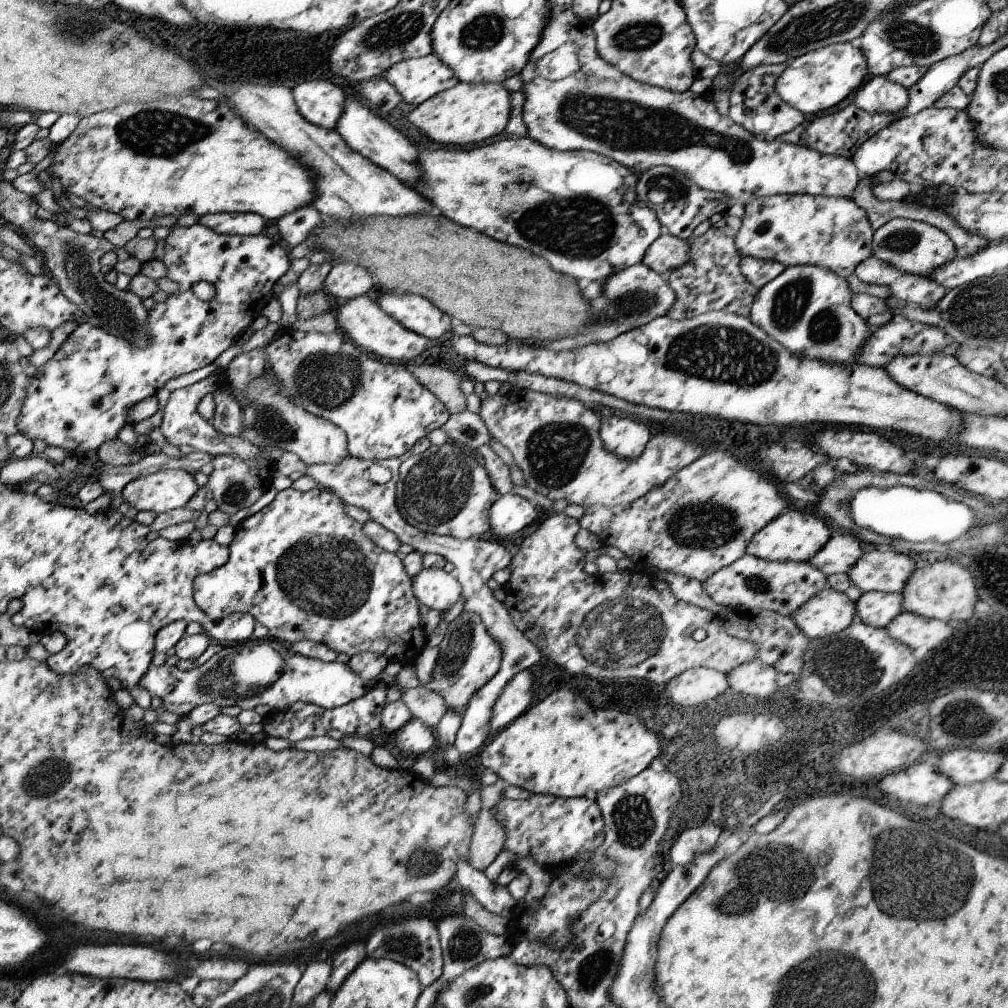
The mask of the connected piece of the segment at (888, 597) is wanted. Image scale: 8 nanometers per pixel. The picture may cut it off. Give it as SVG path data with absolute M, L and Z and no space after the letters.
M865 592L855 602L855 616L861 624L871 628L885 628L893 618L903 614L901 594Z

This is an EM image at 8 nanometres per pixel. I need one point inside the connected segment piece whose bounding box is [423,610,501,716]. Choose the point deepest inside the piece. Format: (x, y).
(468, 656)

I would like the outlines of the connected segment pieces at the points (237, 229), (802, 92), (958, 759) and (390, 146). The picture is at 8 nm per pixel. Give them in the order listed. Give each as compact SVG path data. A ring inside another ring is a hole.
M205 214L199 224L223 236L259 236L267 222L255 214Z
M853 42L851 44L831 44L831 46L817 48L813 52L807 52L799 58L789 60L785 70L775 78L773 92L781 98L781 102L801 112L803 116L811 118L817 112L837 106L851 92L855 92L867 78L869 78L869 72L867 72L865 56Z
M955 748L945 754L939 754L935 768L939 774L949 778L953 786L971 786L985 780L993 780L999 766L1005 758L993 750L973 750L973 748Z
M355 96L345 98L341 116L337 118L337 124L335 124L335 132L343 138L343 142L347 144L349 150L357 152L359 156L363 156L365 160L375 164L377 168L389 172L393 178L399 180L401 186L411 188L417 182L417 178L421 174L421 170L417 166L417 156L415 156L417 148L413 148L391 124L387 124L385 120L375 116L373 110L367 108L367 104L357 102Z

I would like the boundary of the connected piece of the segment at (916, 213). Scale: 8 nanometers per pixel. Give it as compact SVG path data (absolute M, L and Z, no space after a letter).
M859 178L859 182L855 184L849 200L853 200L855 206L859 206L859 208L867 214L867 220L869 220L869 226L873 228L873 232L875 232L879 226L883 226L885 222L893 220L893 218L905 218L905 220L925 222L925 224L935 226L935 228L939 228L941 232L945 232L945 236L953 242L953 248L955 248L955 252L957 252L957 258L965 258L965 256L977 252L977 250L981 250L981 248L985 246L985 240L983 240L981 236L971 234L971 232L965 232L965 230L963 230L961 226L957 226L957 224L953 222L953 218L947 216L943 210L919 206L919 204L915 204L915 202L909 200L909 198L907 198L907 200L901 200L901 202L899 202L899 200L893 200L893 202L881 202L881 200L877 200L877 198L871 194L871 180L869 180L869 178Z

